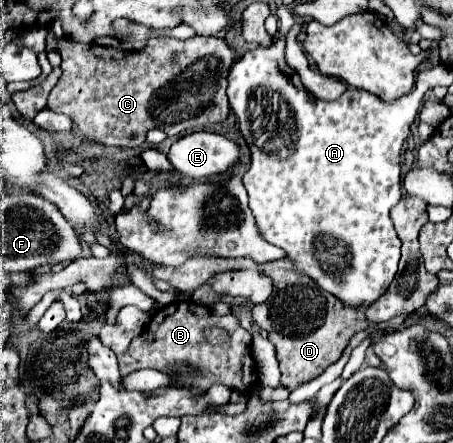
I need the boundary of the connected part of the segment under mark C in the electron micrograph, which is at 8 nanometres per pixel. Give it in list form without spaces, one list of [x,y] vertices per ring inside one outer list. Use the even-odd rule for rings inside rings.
[[[53,32],[47,34],[47,50],[61,52],[61,78],[55,88],[49,92],[47,108],[59,114],[67,114],[75,128],[91,142],[103,146],[121,146],[121,148],[137,148],[147,138],[147,116],[149,130],[161,128],[167,136],[185,134],[191,130],[201,130],[209,122],[225,122],[229,114],[227,102],[227,76],[235,62],[235,48],[225,38],[201,38],[193,36],[187,40],[175,38],[151,38],[145,48],[127,52],[121,48],[107,48],[99,44],[77,44],[69,40],[57,40]]]

